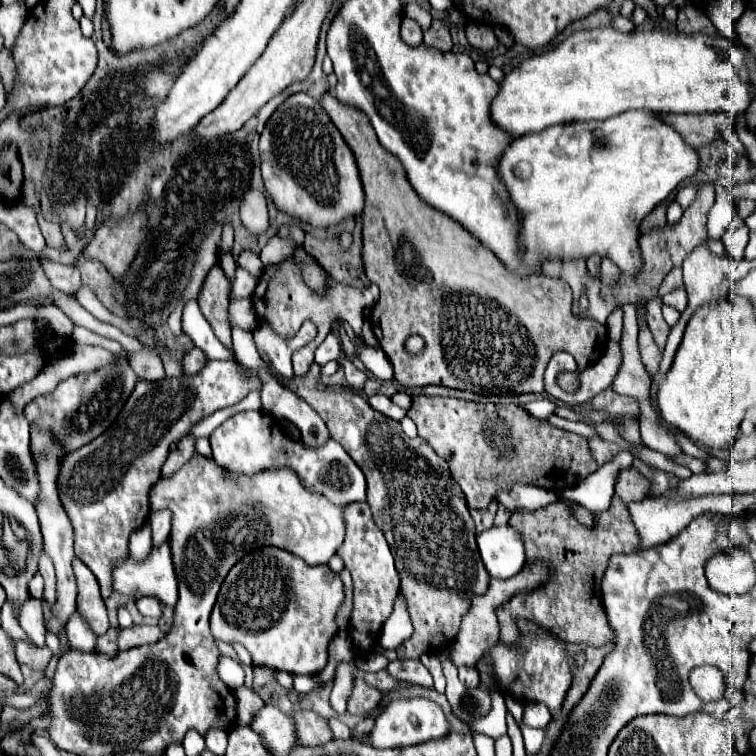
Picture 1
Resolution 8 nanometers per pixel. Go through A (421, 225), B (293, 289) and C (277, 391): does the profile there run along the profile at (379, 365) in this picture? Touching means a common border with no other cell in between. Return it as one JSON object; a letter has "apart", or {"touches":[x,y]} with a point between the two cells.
{"A":{"touches":[389,363]},"B":{"touches":[353,331]},"C":"apart"}

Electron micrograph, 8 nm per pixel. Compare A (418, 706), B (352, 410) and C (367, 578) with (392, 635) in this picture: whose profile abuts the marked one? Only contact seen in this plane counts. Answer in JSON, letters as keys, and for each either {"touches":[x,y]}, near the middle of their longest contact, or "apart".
{"A":"apart","B":{"touches":[408,615]},"C":{"touches":[386,618]}}

